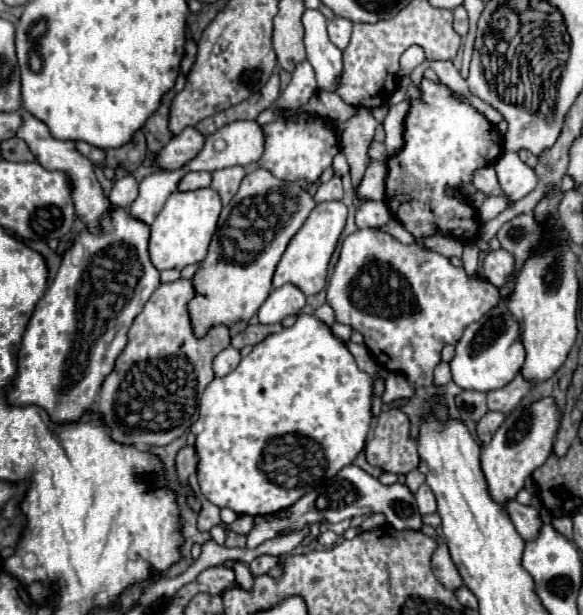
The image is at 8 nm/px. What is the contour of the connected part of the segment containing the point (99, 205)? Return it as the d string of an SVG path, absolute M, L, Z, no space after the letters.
M23 112L23 126L17 130L17 138L25 140L27 146L31 148L31 152L37 156L37 162L47 168L47 170L61 170L61 172L67 172L69 178L71 178L71 186L73 186L73 200L75 200L75 210L77 210L77 216L81 216L87 224L87 228L91 230L97 230L99 228L99 218L101 214L105 214L109 208L111 208L111 202L103 196L103 190L95 178L95 172L93 172L93 164L89 162L89 158L85 158L83 154L77 152L75 148L75 142L71 140L57 140L51 136L49 128L37 120L35 116Z

